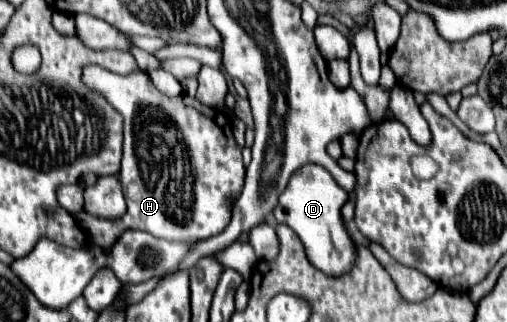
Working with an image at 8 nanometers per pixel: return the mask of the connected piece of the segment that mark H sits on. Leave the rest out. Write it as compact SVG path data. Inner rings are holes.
M91 66L93 70L83 70L83 82L93 88L93 90L99 90L113 106L117 112L121 112L121 116L125 118L125 142L123 142L123 160L121 160L121 166L119 171L119 180L121 180L121 186L123 186L123 192L125 192L125 200L127 200L127 216L123 214L121 216L121 222L125 224L125 228L131 228L131 230L145 230L149 234L153 234L155 238L161 238L161 240L169 240L169 242L187 242L187 244L195 244L195 242L201 242L201 240L207 240L209 236L215 236L219 234L227 224L229 224L229 218L231 218L231 200L235 200L241 190L243 190L243 180L245 180L245 166L243 166L243 160L241 160L241 148L237 146L231 130L227 128L227 134L225 130L209 116L203 114L201 110L201 104L195 100L195 98L189 98L187 94L179 96L179 98L167 98L165 94L161 94L153 84L151 84L151 78L145 74L145 72L135 72L135 74L125 74L125 76L119 76L119 74L113 74L113 72L107 72L107 70L99 70L95 66Z

